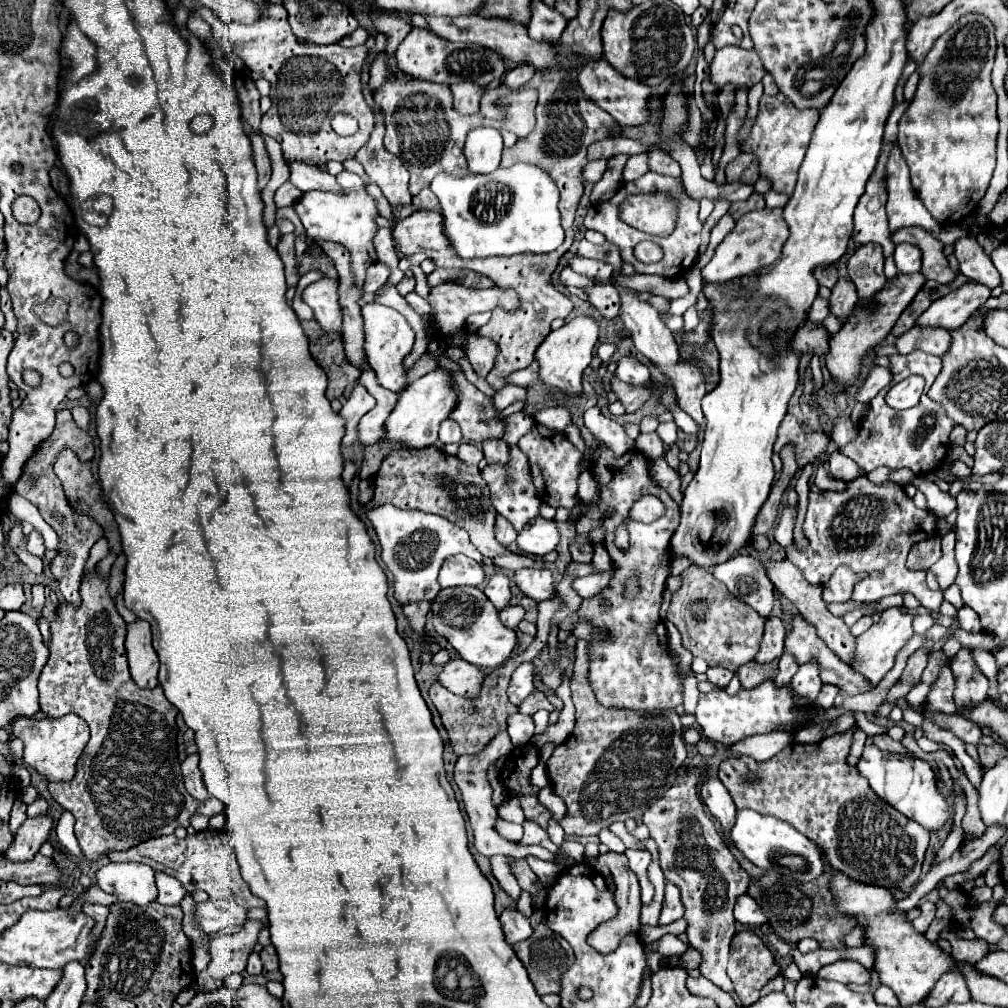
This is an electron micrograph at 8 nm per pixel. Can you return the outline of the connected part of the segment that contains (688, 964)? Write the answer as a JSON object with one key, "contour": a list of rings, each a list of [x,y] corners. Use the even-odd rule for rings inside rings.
{"contour":[[[689,945],[688,952],[682,954],[680,958],[682,958],[682,966],[690,970],[690,968],[696,968],[698,966],[698,962],[701,960],[701,954]]]}

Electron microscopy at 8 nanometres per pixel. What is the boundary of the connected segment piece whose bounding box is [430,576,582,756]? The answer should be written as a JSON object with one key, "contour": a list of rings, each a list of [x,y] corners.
{"contour":[[[564,576],[556,586],[558,586],[558,594],[562,598],[562,602],[566,602],[566,610],[558,610],[558,606],[554,606],[554,602],[540,602],[538,604],[538,622],[536,622],[536,636],[532,640],[532,644],[522,650],[520,654],[514,654],[510,660],[506,660],[502,666],[490,670],[486,676],[484,676],[484,684],[482,684],[482,692],[480,692],[480,698],[476,698],[474,702],[466,702],[466,698],[458,698],[456,694],[450,694],[444,686],[438,686],[438,682],[434,682],[430,686],[430,700],[432,704],[436,706],[436,710],[440,712],[440,718],[442,718],[442,724],[444,728],[448,730],[448,736],[450,736],[450,746],[452,750],[462,756],[462,754],[478,754],[486,748],[486,744],[496,736],[500,734],[502,730],[506,730],[506,718],[510,714],[516,712],[516,706],[510,704],[508,696],[506,696],[506,688],[508,688],[508,682],[510,682],[510,676],[512,672],[524,664],[524,662],[532,662],[538,652],[544,648],[546,640],[548,640],[548,630],[550,630],[550,620],[552,618],[566,618],[568,614],[576,612],[582,604],[582,598],[576,594],[576,590],[572,588],[572,582],[576,580],[576,576]]]}

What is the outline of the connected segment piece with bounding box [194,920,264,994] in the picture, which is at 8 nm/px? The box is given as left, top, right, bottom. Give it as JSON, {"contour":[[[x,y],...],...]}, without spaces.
{"contour":[[[248,920],[240,932],[226,934],[210,940],[210,966],[196,974],[196,992],[212,992],[218,990],[224,978],[232,972],[244,972],[248,956],[254,952],[258,944],[258,934],[264,928],[260,920]]]}

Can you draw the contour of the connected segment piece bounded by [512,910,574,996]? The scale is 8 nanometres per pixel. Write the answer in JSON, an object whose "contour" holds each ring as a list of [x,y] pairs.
{"contour":[[[534,910],[534,914],[530,916],[530,924],[532,924],[532,936],[514,944],[514,952],[516,956],[520,958],[520,962],[524,964],[536,992],[540,996],[544,994],[556,994],[558,992],[558,978],[572,966],[574,962],[574,954],[572,954],[572,948],[570,944],[558,936],[556,932],[552,932],[548,926],[546,926],[546,920],[544,920],[544,910]]]}

